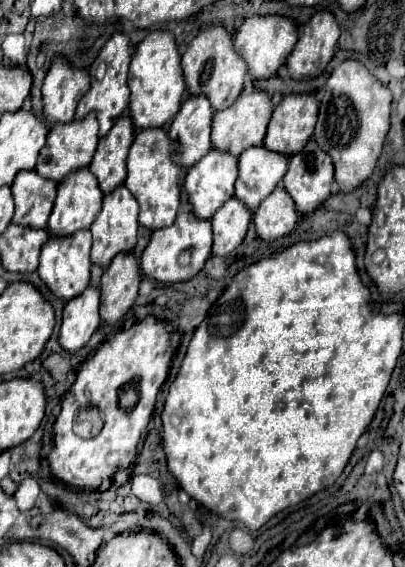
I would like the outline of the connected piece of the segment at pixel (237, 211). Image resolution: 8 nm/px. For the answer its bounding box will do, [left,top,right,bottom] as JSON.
[213,198,251,254]

